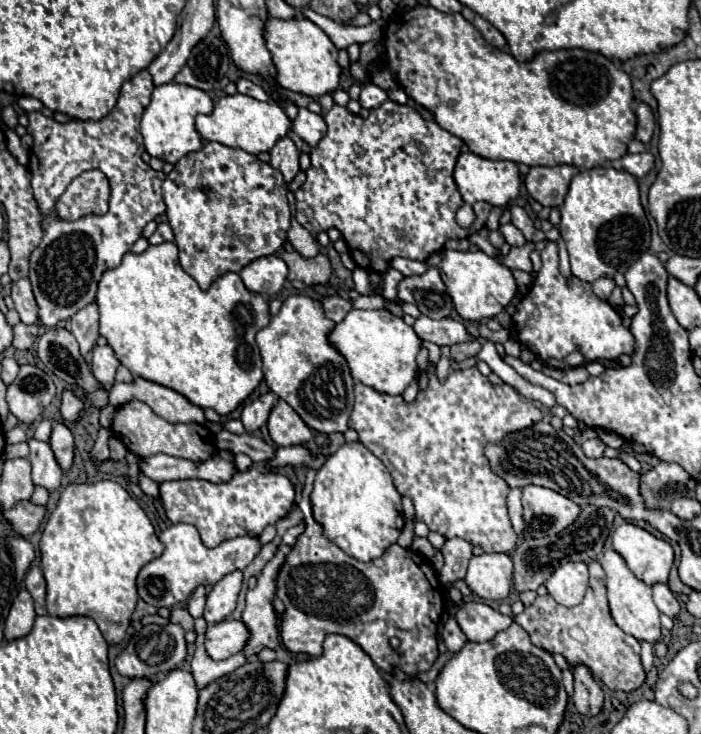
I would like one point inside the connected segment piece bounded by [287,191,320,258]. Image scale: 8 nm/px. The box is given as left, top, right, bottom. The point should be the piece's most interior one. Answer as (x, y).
(302, 242)

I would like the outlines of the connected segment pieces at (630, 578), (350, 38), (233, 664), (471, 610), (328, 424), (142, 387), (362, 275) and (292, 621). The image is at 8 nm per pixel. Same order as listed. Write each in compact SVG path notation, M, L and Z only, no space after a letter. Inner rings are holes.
M604 550L602 556L598 556L598 562L602 564L606 572L606 586L608 586L608 604L610 614L620 630L634 636L640 642L658 642L660 640L660 612L652 600L652 588L644 582L640 582L624 564L624 560L614 550Z
M308 6L300 8L300 12L302 12L304 18L312 20L318 28L322 28L330 36L330 40L334 42L336 48L348 48L350 44L364 44L364 42L370 42L370 40L378 40L378 38L384 36L384 28L386 28L384 20L370 22L368 26L342 26L342 24L332 22L326 16L316 14Z
M198 618L194 622L194 632L196 632L196 650L194 650L194 656L192 656L192 662L190 662L190 672L198 684L198 688L204 688L206 684L210 684L212 680L220 678L220 676L228 676L230 672L234 672L238 666L242 666L246 662L248 656L244 656L244 652L238 652L234 656L230 656L228 660L212 660L208 654L206 654L206 648L204 648L204 640L206 640L206 622L202 618Z
M464 602L456 614L456 620L470 642L492 640L514 622L512 616L504 616L482 602Z
M292 294L284 300L270 324L256 334L264 380L270 390L288 402L312 430L324 434L346 432L354 406L354 380L348 362L328 340L334 326L336 324L324 316L322 304L316 298Z
M134 376L132 382L114 384L114 388L110 390L112 406L124 406L132 400L140 400L148 404L158 416L162 416L168 422L196 422L196 424L206 422L204 410L188 402L182 394L162 384L144 380L140 376Z
M356 268L352 272L352 280L356 286L356 292L362 296L374 296L374 286L370 282L370 274L364 268Z
M320 524L306 526L306 532L296 540L278 574L278 598L286 604L286 612L280 620L282 644L294 654L308 654L318 658L322 654L322 642L328 634L342 634L354 640L372 658L372 662L388 674L398 668L406 678L416 678L420 672L428 672L438 658L436 628L444 614L444 590L438 582L436 570L430 562L398 544L392 544L380 558L372 562L360 562L332 544L320 528ZM390 638L400 638L400 646L392 648Z

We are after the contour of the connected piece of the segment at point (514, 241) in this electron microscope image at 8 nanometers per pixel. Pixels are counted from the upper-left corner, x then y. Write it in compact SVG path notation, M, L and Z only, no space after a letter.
M504 224L504 226L500 226L500 230L502 230L502 234L510 246L524 246L526 244L524 234L514 224Z

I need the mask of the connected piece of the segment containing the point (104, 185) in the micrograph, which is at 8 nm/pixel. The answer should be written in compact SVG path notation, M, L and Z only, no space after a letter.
M88 170L80 174L60 196L56 208L62 220L80 220L88 214L102 216L108 212L110 184L100 170Z

